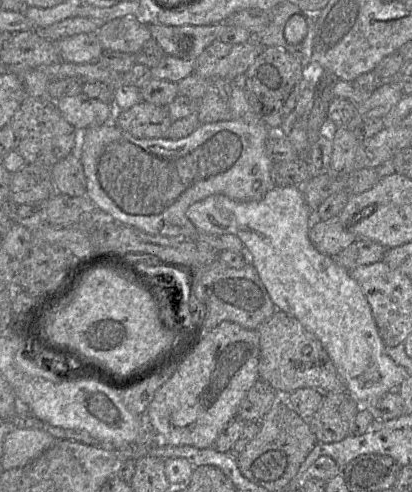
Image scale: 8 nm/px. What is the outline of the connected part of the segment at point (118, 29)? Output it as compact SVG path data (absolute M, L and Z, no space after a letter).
M119 17L102 24L97 32L103 50L128 54L141 51L146 41L152 38L148 23L134 17Z

